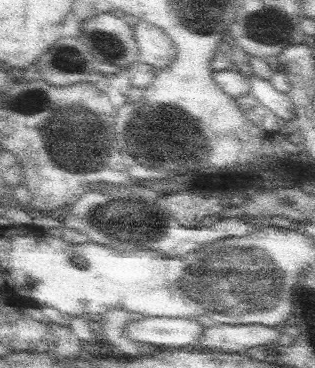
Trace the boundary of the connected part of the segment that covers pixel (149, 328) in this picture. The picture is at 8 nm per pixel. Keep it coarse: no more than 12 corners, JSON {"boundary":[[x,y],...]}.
{"boundary":[[193,318],[133,319],[128,340],[166,349],[196,346],[205,327]]}

